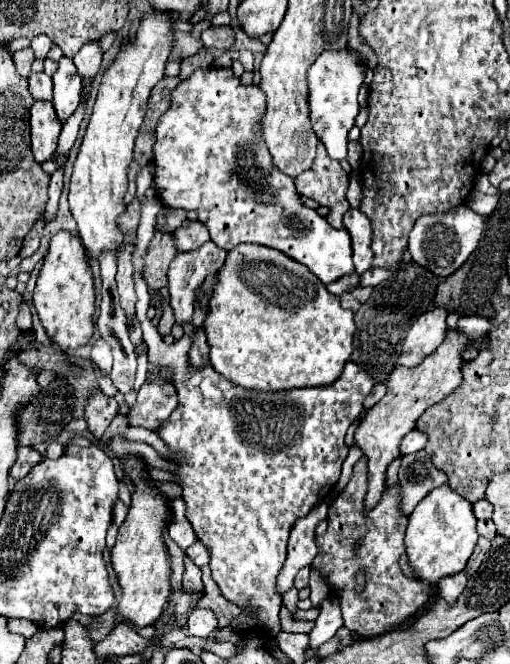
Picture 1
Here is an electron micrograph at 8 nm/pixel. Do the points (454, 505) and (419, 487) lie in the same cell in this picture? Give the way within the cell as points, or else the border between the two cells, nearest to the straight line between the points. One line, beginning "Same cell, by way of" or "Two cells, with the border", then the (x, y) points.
Two cells, with the border (408, 517), (412, 516), (415, 508), (421, 503), (421, 500), (425, 499), (425, 496), (429, 495), (429, 492), (447, 483)

